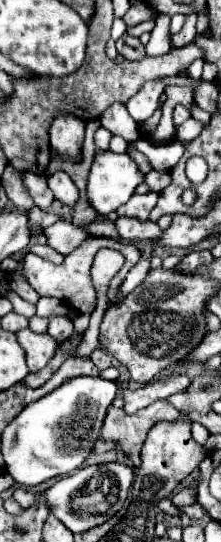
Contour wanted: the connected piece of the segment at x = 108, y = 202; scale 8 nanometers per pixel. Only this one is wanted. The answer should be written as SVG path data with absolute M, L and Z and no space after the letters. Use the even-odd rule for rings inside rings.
M100 151L94 155L88 173L88 203L98 215L108 215L124 205L142 181L144 177L126 153Z

